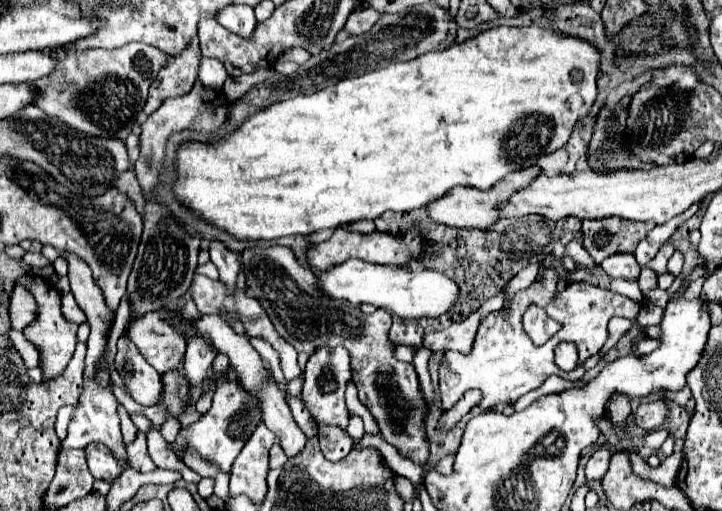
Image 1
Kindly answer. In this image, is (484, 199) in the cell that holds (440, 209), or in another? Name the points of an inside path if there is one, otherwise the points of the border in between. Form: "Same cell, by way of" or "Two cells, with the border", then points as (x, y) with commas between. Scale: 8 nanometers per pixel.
Same cell, by way of (441, 209), (465, 203)

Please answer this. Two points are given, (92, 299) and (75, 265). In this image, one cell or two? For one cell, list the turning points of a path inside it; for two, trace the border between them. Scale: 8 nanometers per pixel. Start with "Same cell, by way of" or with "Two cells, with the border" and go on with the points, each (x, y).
Same cell, by way of (87, 282)

